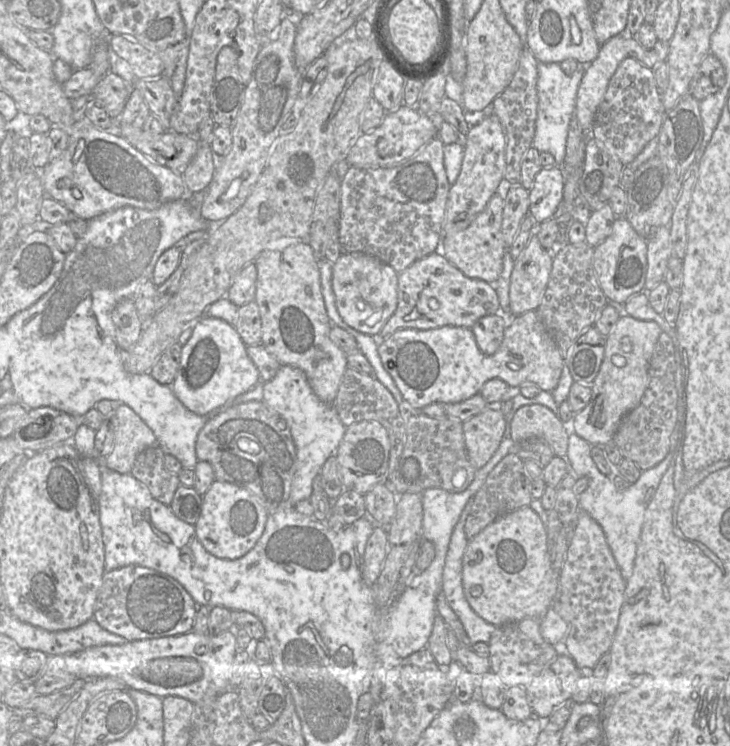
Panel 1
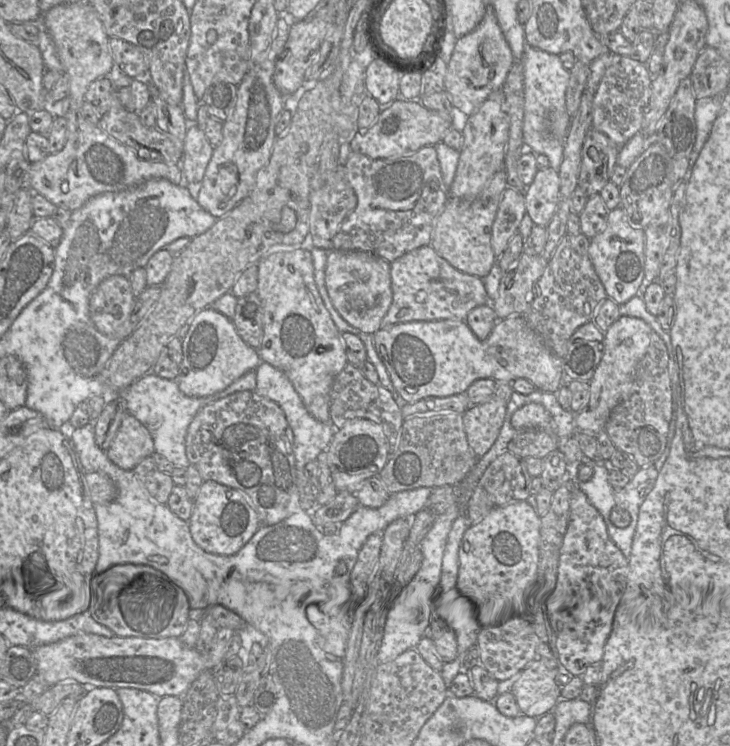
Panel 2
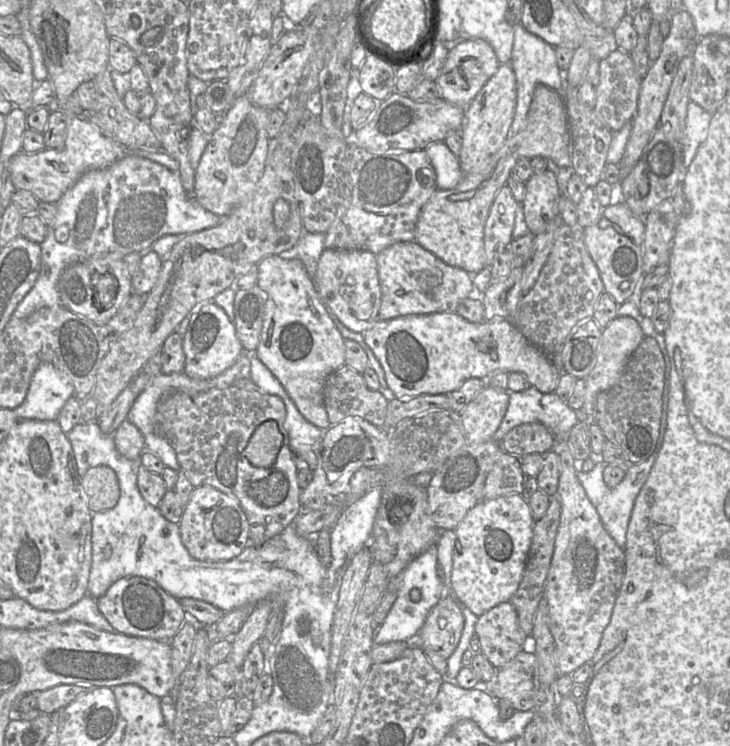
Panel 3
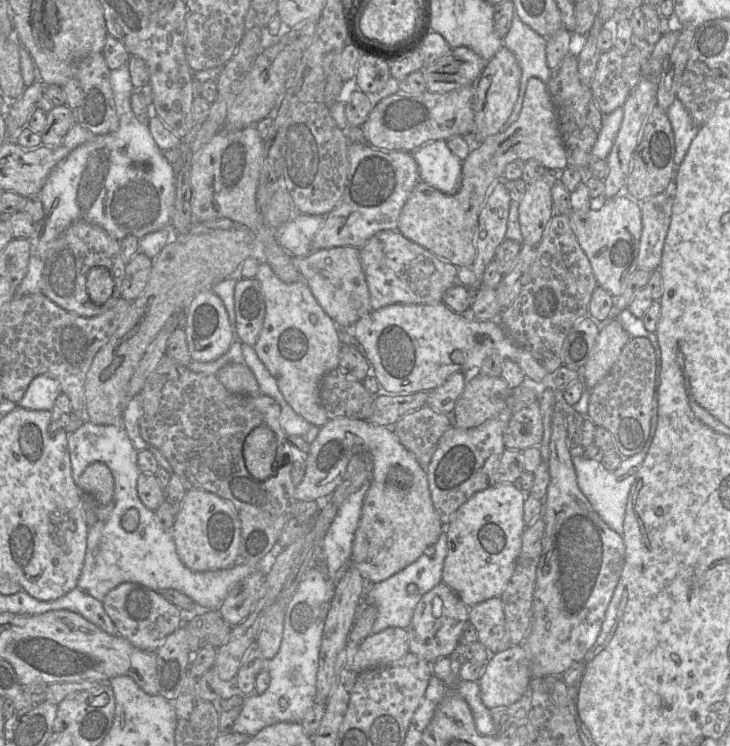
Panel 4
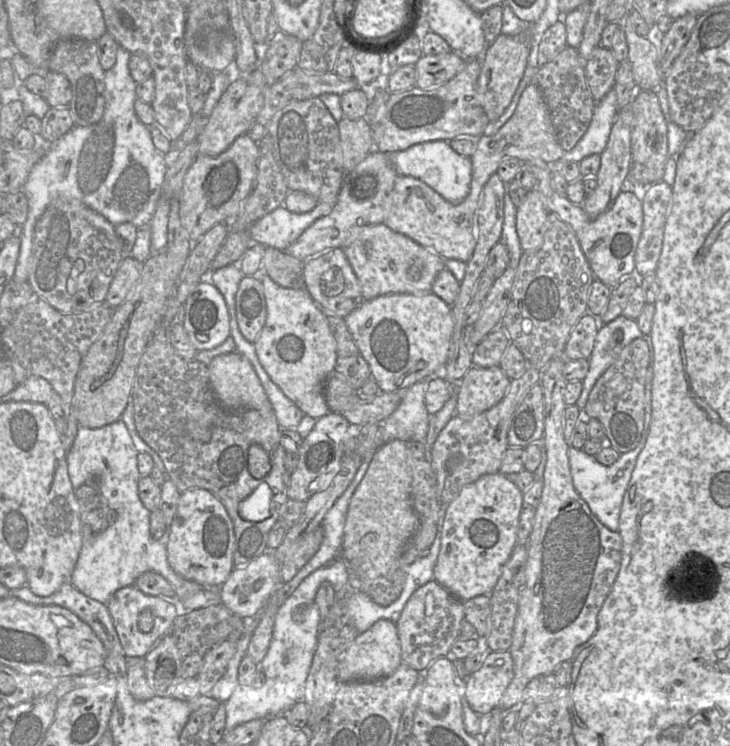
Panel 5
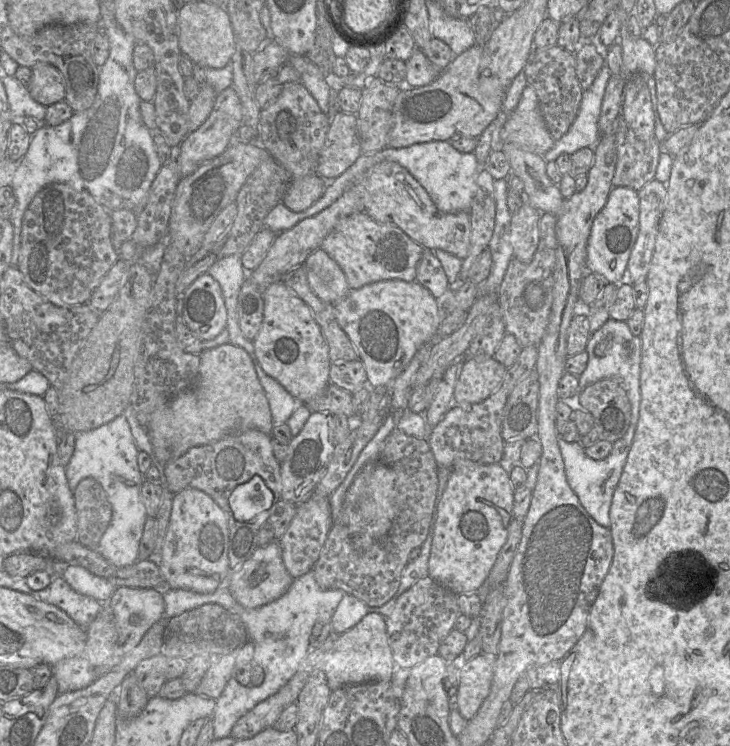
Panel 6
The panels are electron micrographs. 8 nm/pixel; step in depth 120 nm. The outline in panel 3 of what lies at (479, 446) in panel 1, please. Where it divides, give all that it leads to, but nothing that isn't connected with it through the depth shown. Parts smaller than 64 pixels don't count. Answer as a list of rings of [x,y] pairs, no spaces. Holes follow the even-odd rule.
[[[486,385],[460,412],[468,443],[493,439],[507,411],[509,394],[508,390]]]

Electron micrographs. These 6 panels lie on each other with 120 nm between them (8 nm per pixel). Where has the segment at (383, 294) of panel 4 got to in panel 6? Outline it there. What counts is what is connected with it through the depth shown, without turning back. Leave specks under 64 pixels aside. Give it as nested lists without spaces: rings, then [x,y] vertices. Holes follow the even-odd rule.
[[[365,212],[353,213],[339,220],[324,238],[320,249],[340,266],[351,289],[381,280],[415,281],[416,267],[425,251],[397,226],[379,223]]]

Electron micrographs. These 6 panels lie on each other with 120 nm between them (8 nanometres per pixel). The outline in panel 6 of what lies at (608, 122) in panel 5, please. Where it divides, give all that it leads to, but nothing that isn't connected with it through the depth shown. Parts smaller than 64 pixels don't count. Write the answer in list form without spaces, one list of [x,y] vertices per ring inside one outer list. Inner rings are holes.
[[[604,65],[592,85],[585,91],[578,115],[567,133],[543,156],[547,162],[555,160],[563,153],[573,154],[581,148],[595,148],[600,140],[598,120],[607,83],[612,73]]]

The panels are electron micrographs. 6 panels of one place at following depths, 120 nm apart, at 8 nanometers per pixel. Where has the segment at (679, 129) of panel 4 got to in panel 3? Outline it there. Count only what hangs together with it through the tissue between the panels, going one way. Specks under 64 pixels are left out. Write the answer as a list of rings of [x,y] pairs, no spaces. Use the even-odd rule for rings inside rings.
[[[690,100],[687,107],[685,131],[681,140],[684,168],[689,167],[699,146],[707,138],[712,114]]]

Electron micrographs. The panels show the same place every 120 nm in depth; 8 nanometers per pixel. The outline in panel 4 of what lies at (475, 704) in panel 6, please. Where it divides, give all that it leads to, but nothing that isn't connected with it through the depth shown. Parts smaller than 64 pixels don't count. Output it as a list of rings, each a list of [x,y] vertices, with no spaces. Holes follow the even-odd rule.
[[[521,644],[491,654],[478,680],[481,700],[490,710],[510,706],[529,691],[531,680],[529,660]]]

